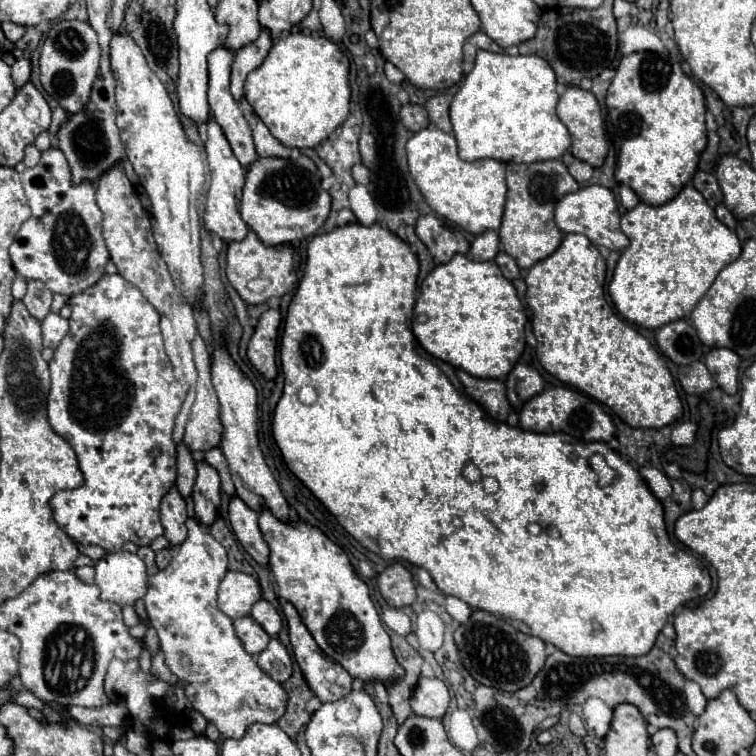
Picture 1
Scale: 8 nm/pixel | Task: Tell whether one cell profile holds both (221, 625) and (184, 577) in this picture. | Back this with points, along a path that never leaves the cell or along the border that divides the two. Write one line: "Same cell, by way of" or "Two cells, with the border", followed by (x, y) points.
Same cell, by way of (218, 617), (198, 589), (199, 577)

